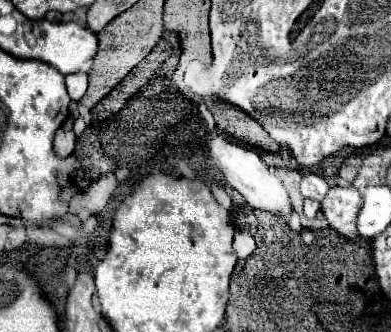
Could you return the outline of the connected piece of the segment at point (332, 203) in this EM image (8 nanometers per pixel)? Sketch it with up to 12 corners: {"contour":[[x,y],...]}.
{"contour":[[335,186],[321,202],[329,226],[359,238],[363,198],[353,186]]}

